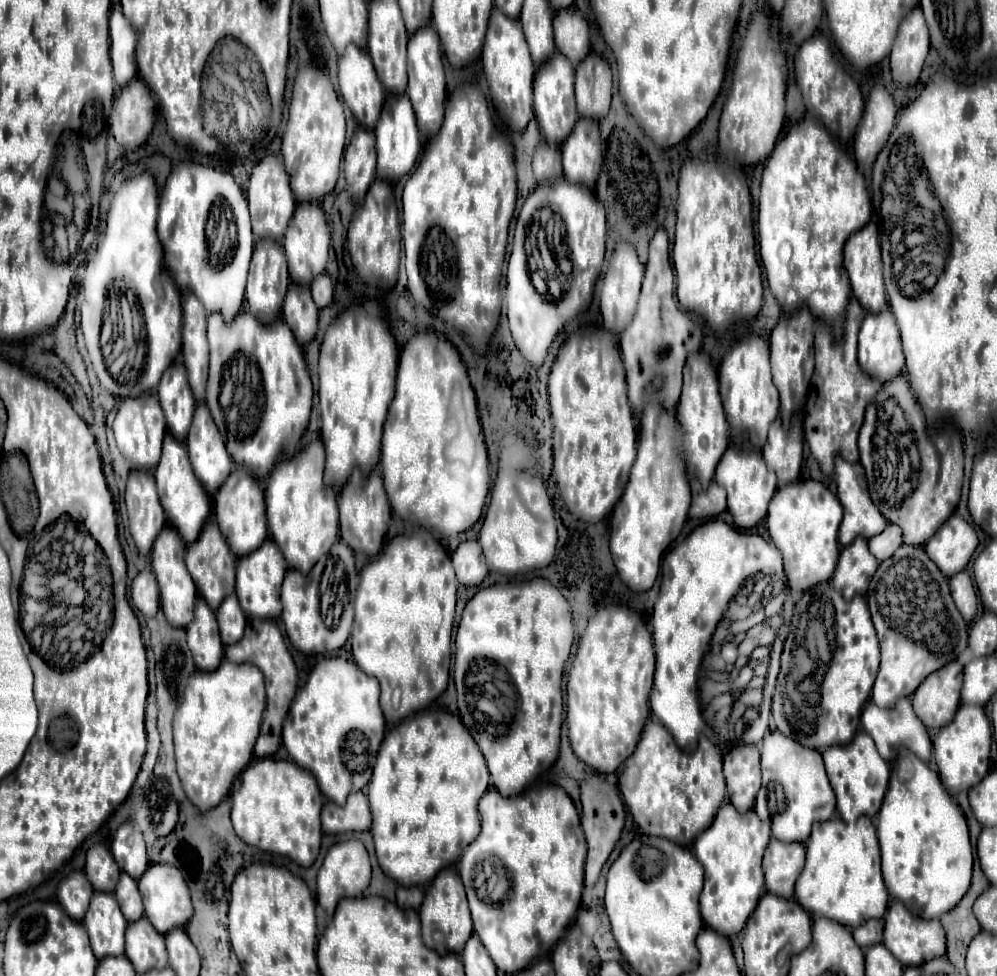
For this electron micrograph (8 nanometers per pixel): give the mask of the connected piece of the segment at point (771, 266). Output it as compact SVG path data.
M803 119L795 123L785 137L781 137L765 161L761 195L759 195L759 255L767 273L769 289L787 315L807 307L817 319L831 325L835 337L843 337L843 321L847 317L847 305L851 285L847 271L843 269L843 245L847 237L867 225L871 217L869 193L863 175L857 171L855 161L843 151L825 125L817 119Z

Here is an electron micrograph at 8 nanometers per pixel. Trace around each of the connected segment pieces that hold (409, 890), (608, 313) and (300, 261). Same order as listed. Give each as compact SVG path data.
M399 887L397 889L397 905L399 909L419 909L423 903L423 889L421 887Z
M617 245L615 253L611 257L609 269L605 273L605 279L603 279L603 289L601 289L603 325L613 335L621 335L621 331L629 325L629 321L631 321L631 317L635 313L635 307L637 307L641 281L643 281L643 265L639 263L633 245Z
M319 203L297 205L295 217L291 219L291 225L287 227L287 233L283 239L283 249L285 249L287 263L289 263L291 281L295 285L311 285L311 281L315 277L319 277L319 273L325 273L329 241L331 241L329 227L327 227L327 221L325 221L325 215L323 215Z

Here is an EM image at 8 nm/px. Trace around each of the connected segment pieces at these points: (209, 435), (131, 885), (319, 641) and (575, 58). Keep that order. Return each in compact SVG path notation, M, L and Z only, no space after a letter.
M199 403L195 409L191 433L187 437L187 451L195 477L199 477L209 495L215 495L219 485L223 485L223 481L229 477L233 461L205 403Z
M121 873L119 877L115 899L119 901L119 907L123 909L123 915L127 917L129 923L143 917L143 903L141 903L141 893L137 889L137 881L127 873Z
M289 569L282 583L280 601L282 603L280 619L285 625L285 631L287 631L291 645L297 651L301 651L305 655L315 655L315 653L325 653L325 651L337 651L339 647L345 645L345 641L351 633L353 617L351 617L351 613L349 615L343 613L337 629L325 627L325 621L323 621L323 585L319 585L319 581L314 581L310 576L304 576L299 571Z
M561 9L557 11L557 17L553 19L555 29L555 45L559 53L563 53L573 65L583 61L589 53L589 31L587 21L575 13L573 9Z

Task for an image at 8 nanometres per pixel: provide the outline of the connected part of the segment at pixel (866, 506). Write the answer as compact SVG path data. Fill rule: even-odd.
M841 457L835 461L835 481L837 481L837 497L843 505L843 521L839 527L839 543L851 545L855 537L875 537L887 527L887 519L879 513L879 509L873 505L869 491L867 491L867 479L861 463L847 463Z

